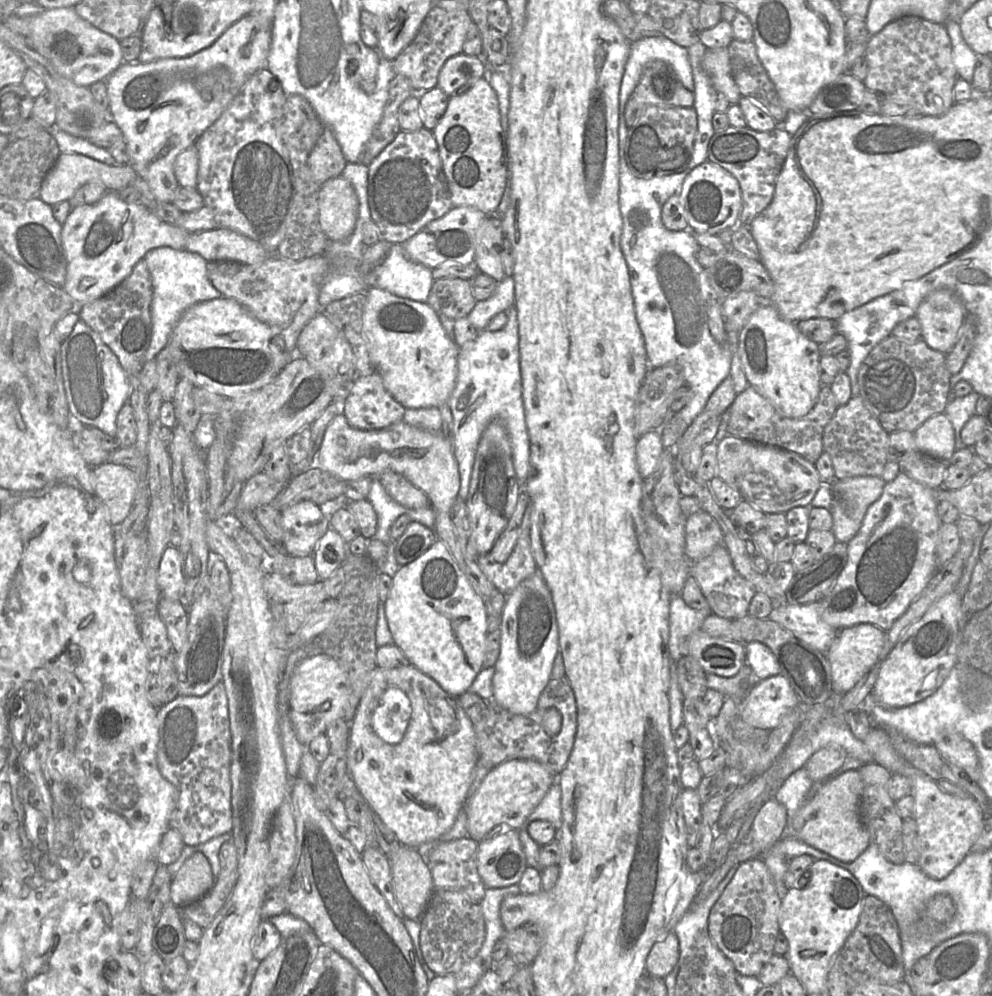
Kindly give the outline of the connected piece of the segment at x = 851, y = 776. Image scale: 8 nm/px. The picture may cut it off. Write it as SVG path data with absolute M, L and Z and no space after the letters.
M858 769L841 774L817 791L809 789L798 811L787 819L784 836L796 837L842 862L853 862L870 844L869 832L860 816L862 792L863 781Z

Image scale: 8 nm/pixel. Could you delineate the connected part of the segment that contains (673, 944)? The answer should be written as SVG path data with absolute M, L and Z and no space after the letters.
M671 931L664 940L656 942L646 959L646 973L664 979L679 959L679 940Z

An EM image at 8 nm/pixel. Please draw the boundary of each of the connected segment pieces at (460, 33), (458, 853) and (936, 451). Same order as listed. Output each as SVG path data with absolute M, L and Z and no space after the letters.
M433 6L413 41L392 61L396 75L406 76L416 93L437 87L438 75L444 63L463 52L463 44L472 22L467 10L447 11Z
M463 837L439 843L428 855L426 861L431 871L435 890L458 891L473 903L480 903L485 896L486 887L478 873L477 852L479 842Z
M938 413L924 421L915 431L917 449L934 458L948 461L955 448L955 432L944 413Z

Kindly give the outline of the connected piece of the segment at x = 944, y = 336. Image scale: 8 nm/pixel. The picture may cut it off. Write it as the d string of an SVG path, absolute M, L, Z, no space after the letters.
M939 289L922 300L915 316L922 328L921 338L932 349L947 354L957 341L966 315L955 292Z

